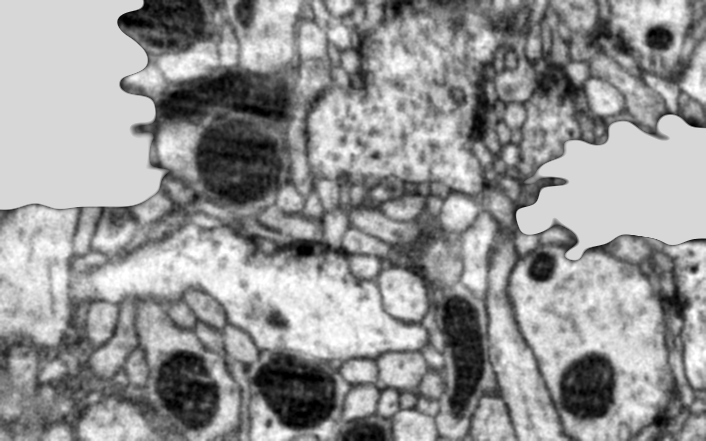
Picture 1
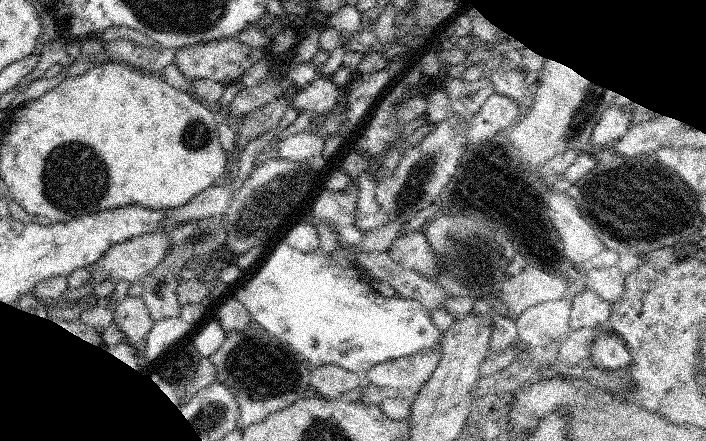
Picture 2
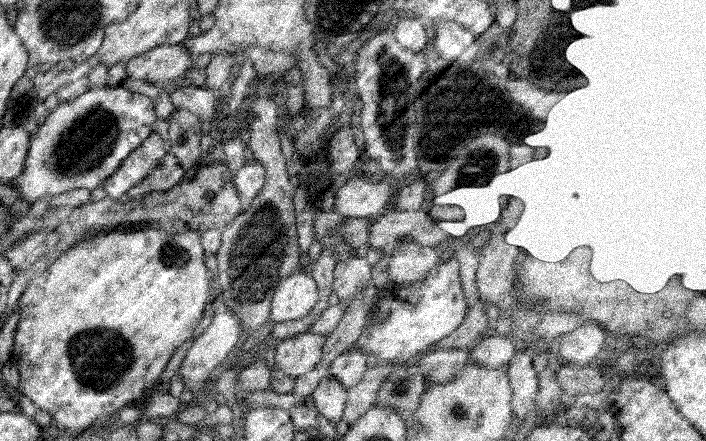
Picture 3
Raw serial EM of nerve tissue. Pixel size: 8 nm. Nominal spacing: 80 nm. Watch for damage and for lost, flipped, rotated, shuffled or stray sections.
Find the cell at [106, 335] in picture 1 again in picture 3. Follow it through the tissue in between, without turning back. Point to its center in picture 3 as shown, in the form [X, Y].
[579, 346]

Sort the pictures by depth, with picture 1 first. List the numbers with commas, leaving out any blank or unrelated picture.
1, 2, 3

